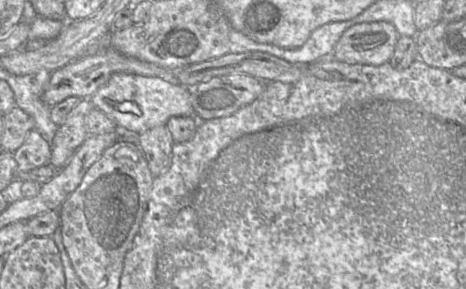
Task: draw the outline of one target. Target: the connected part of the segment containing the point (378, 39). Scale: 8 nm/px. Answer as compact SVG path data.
M390 22L358 23L345 30L332 56L348 64L381 65L390 61L398 38Z

